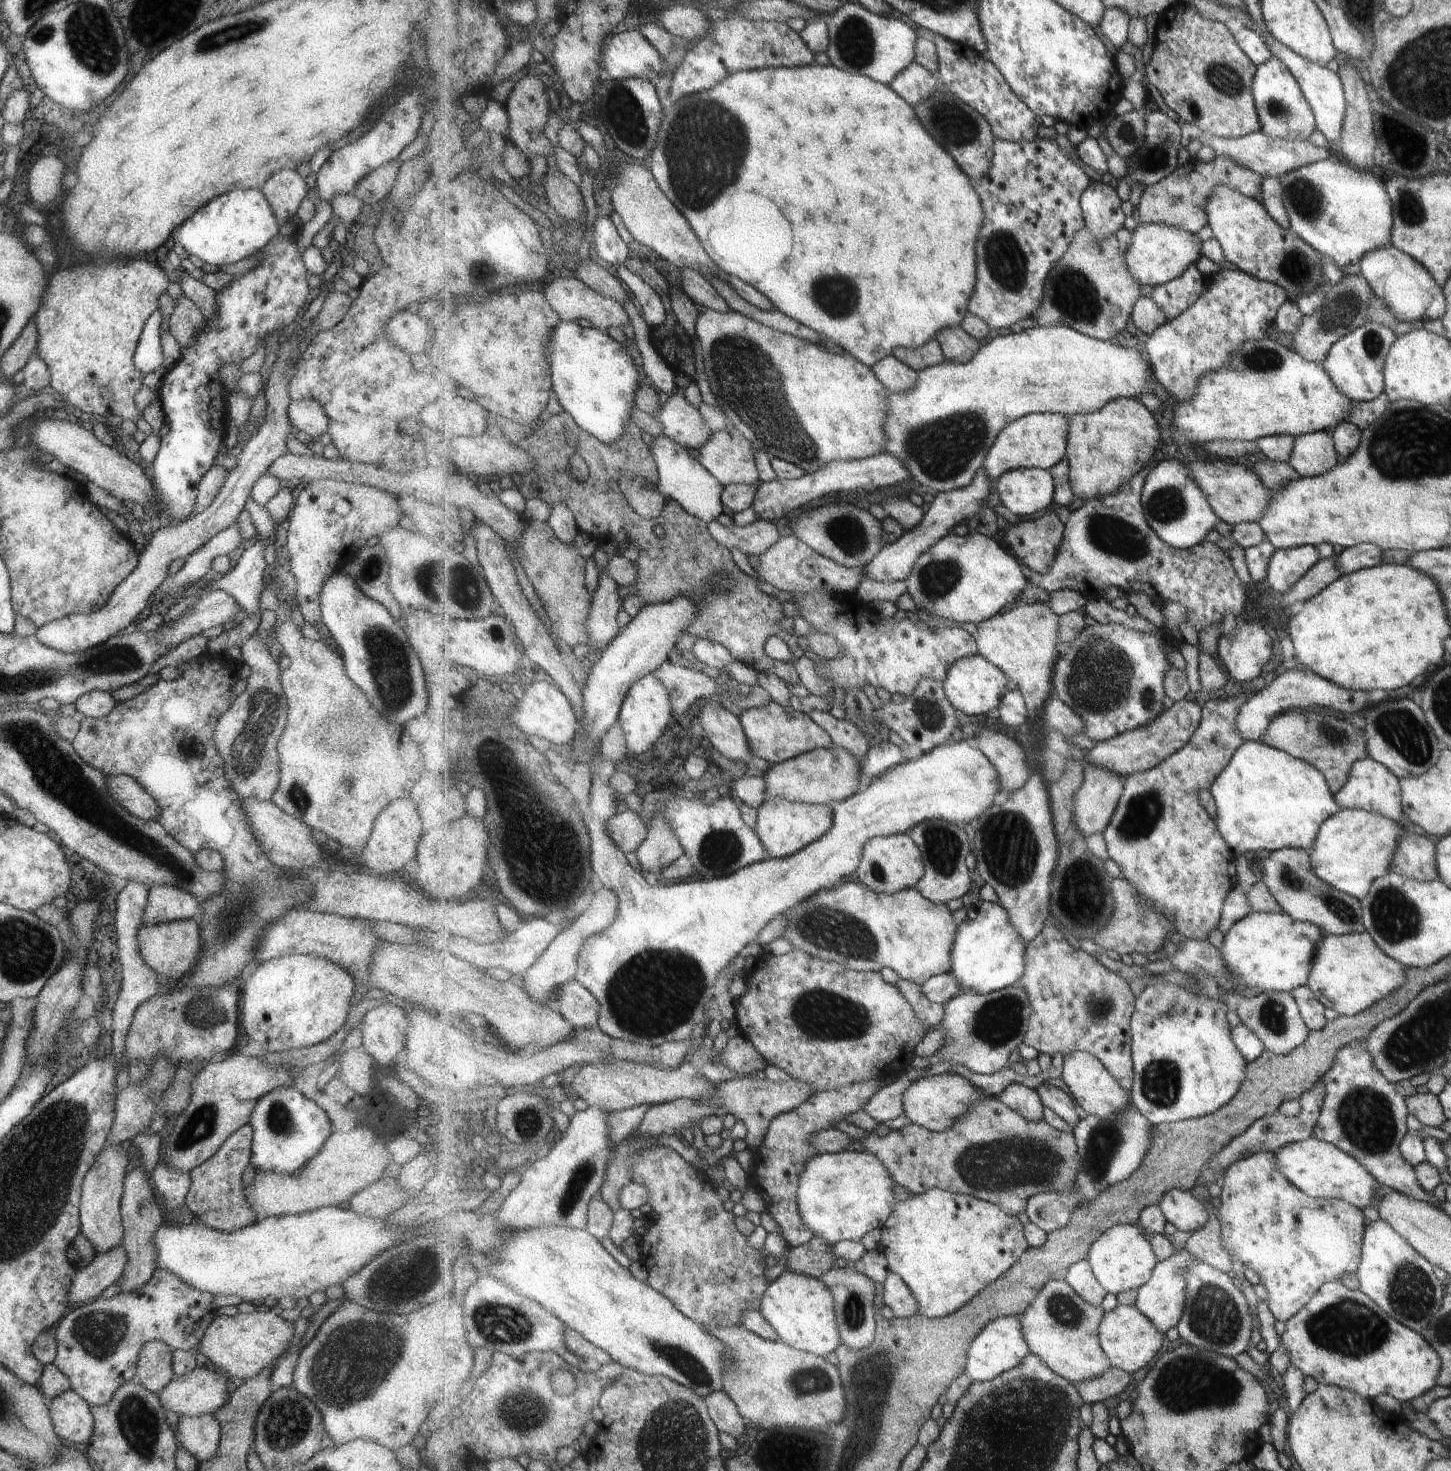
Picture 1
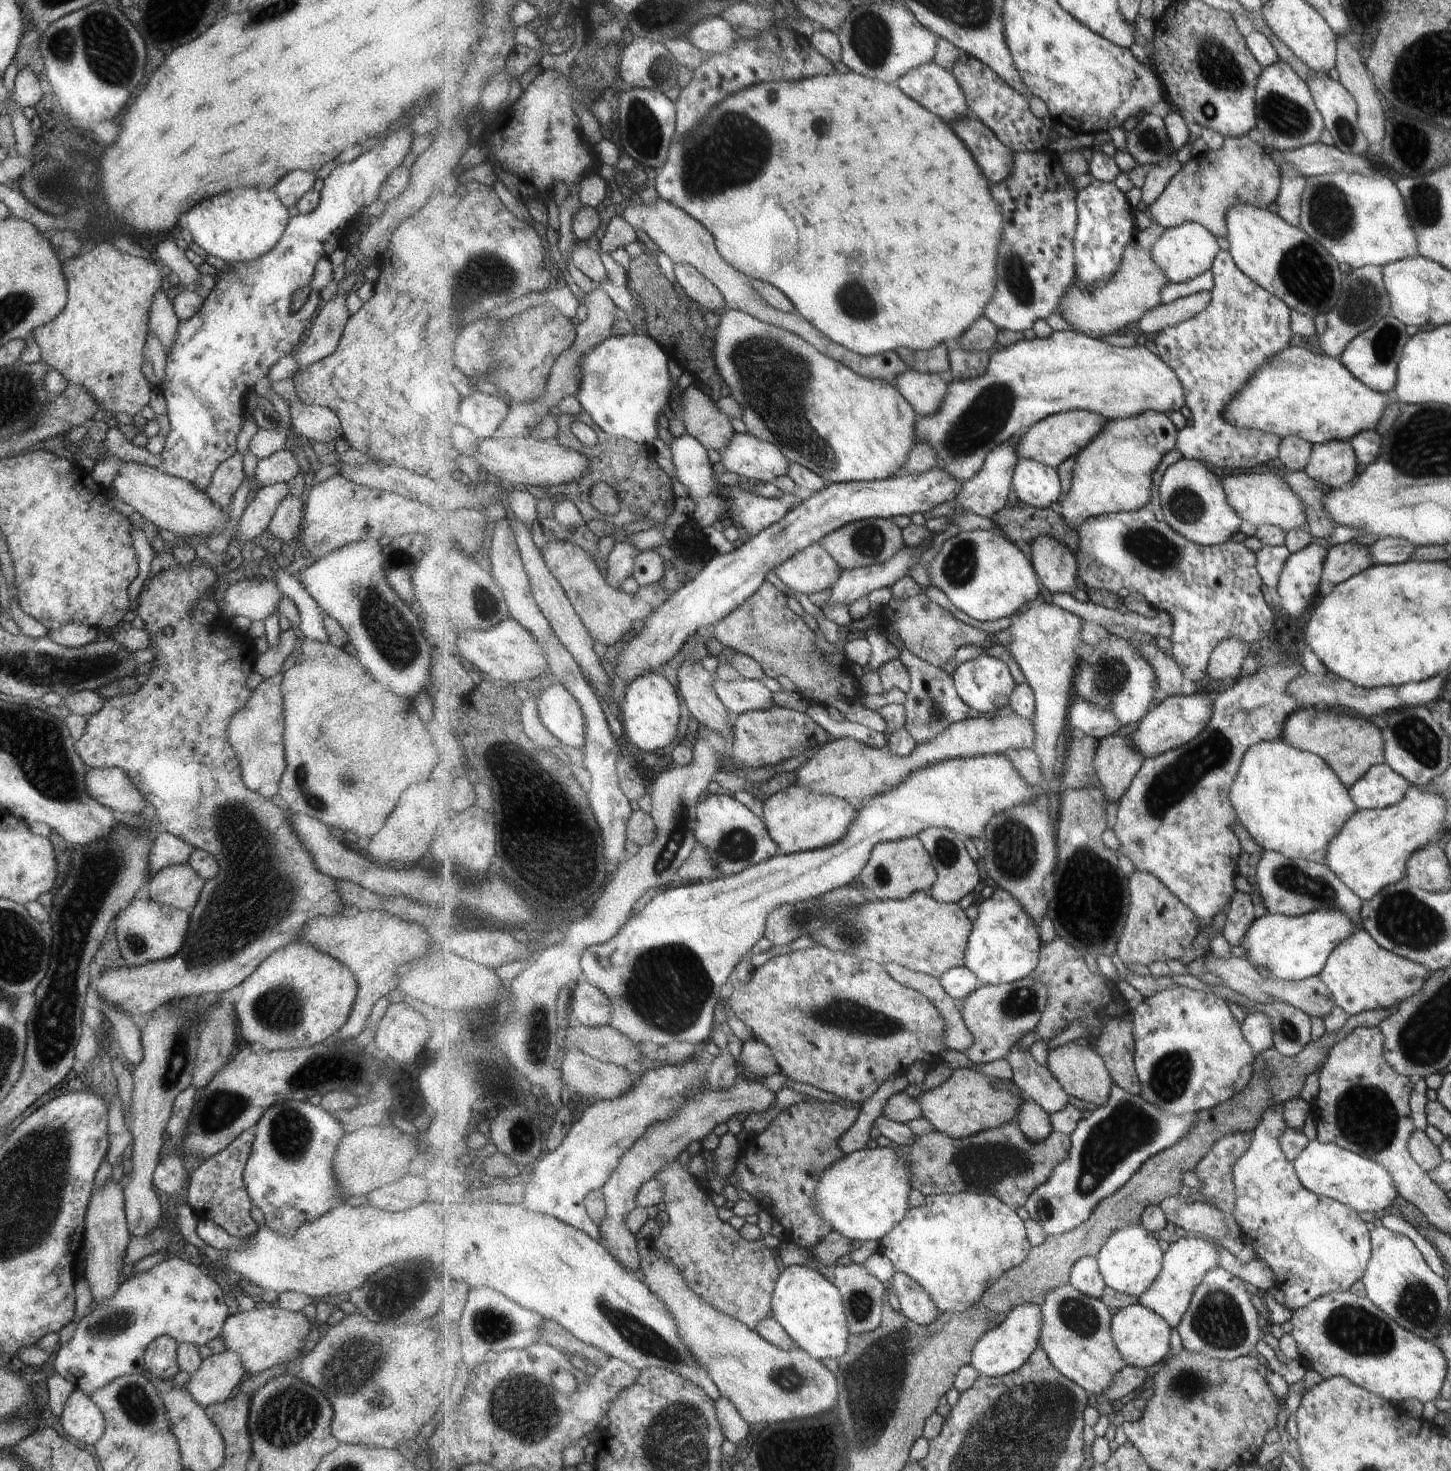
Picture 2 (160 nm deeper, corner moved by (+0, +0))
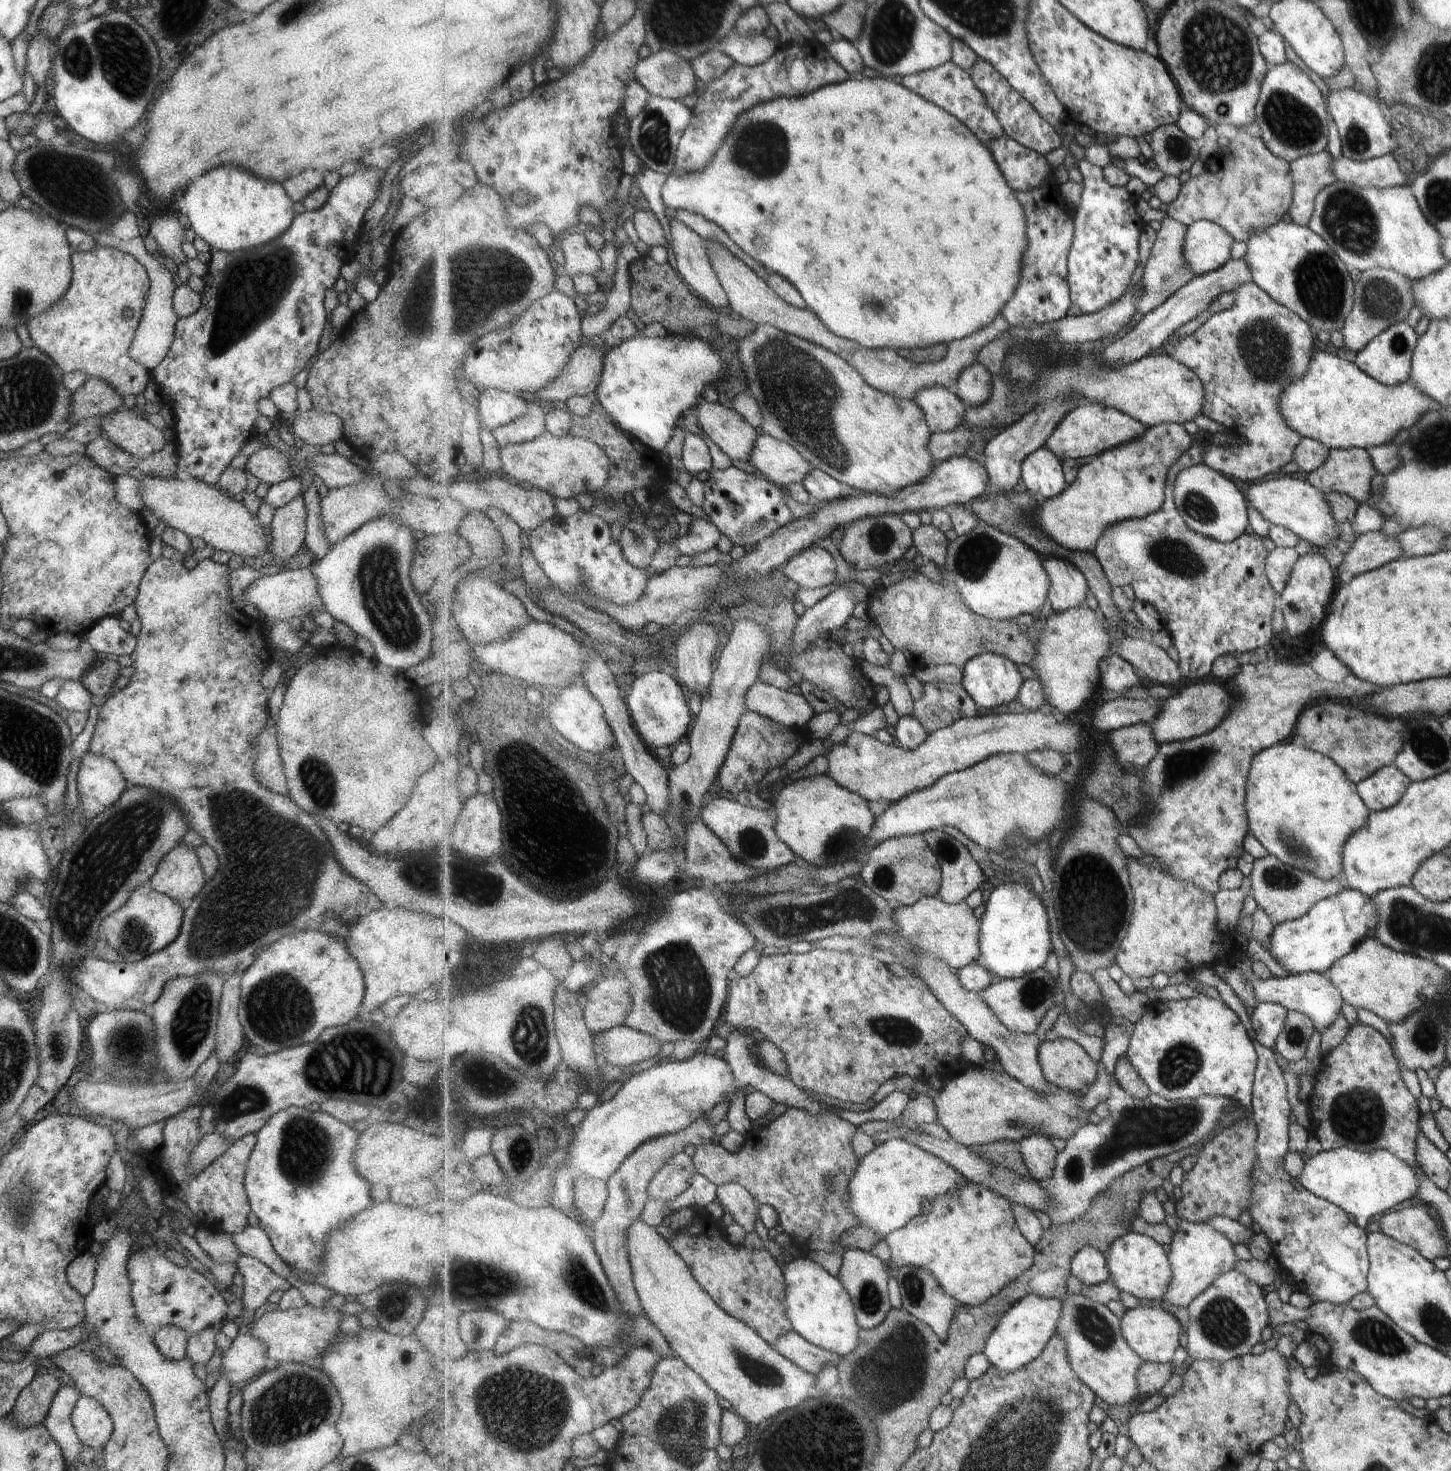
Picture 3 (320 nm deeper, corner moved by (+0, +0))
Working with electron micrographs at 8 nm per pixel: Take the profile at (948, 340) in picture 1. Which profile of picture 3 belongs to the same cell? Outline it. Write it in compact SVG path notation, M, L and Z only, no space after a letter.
M976 362L966 368L955 386L955 393L971 407L981 407L992 397L995 376L986 366Z

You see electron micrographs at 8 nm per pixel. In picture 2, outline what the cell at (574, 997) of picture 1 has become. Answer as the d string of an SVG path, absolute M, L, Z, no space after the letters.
M583 978L579 980L573 998L570 1007L581 1025L595 1028L612 1024L614 1004L602 988Z

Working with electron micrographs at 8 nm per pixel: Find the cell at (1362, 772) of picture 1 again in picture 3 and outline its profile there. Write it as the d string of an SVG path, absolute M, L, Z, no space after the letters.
M1395 765L1377 769L1360 780L1356 793L1368 811L1382 811L1395 806L1401 800L1410 780Z

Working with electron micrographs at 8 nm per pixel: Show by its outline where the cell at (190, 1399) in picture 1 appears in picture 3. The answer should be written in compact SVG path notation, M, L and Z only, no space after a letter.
M240 1331L225 1350L218 1370L221 1379L229 1378L227 1382L232 1385L241 1380L252 1380L265 1366L273 1364L273 1360L268 1362L266 1357L266 1344L248 1332Z

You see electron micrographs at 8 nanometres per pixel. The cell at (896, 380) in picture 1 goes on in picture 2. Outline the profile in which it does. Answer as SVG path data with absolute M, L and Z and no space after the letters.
M909 369L897 377L895 386L914 406L919 416L928 417L938 412L947 398L950 383L945 383L941 376Z

